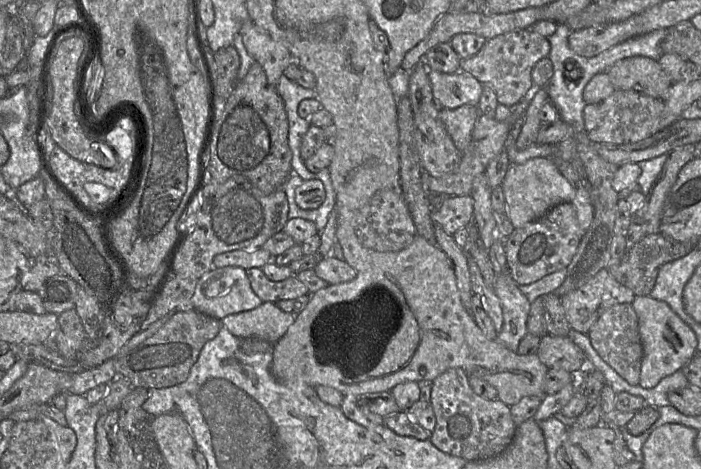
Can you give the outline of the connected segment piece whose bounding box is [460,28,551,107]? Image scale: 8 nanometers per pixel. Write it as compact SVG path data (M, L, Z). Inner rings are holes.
M530 28L519 29L487 39L477 54L462 60L460 70L471 74L483 85L491 86L499 104L512 107L529 98L536 89L532 70L539 60L548 57L550 49L551 45L546 37Z

